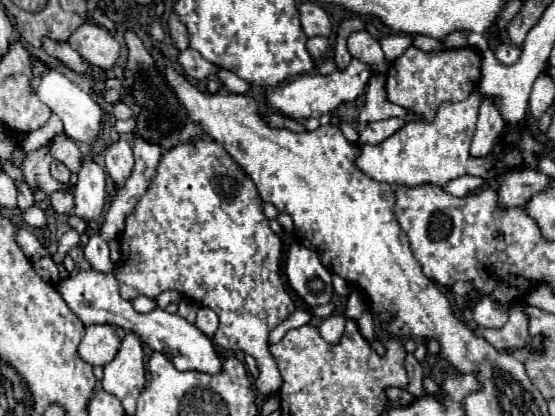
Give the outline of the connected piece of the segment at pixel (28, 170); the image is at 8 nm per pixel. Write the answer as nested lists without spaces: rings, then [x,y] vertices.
[[[48,141],[40,149],[28,153],[28,157],[24,161],[24,167],[22,167],[22,173],[26,177],[28,187],[32,191],[40,189],[46,195],[52,195],[52,191],[56,191],[56,189],[68,189],[66,185],[62,185],[60,181],[50,177],[50,161],[52,161],[50,147],[52,147],[52,141]]]

